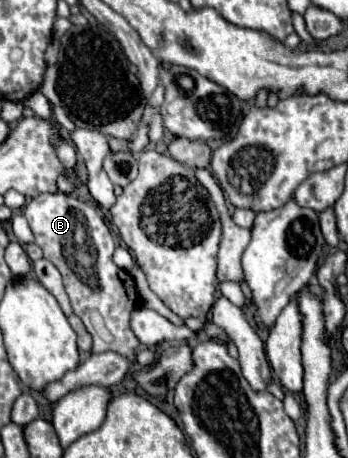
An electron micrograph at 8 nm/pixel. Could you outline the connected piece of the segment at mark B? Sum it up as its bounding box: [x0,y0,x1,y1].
[23,193,143,361]

